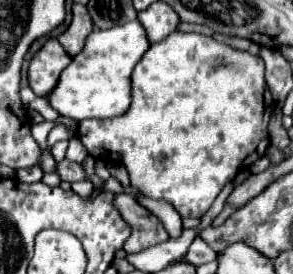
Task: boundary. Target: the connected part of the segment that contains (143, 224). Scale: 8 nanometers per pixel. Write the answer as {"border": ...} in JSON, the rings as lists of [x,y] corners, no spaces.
{"border":[[[125,192],[115,194],[113,206],[119,210],[121,218],[131,226],[131,236],[123,244],[123,250],[127,254],[141,252],[141,250],[161,244],[169,238],[161,220],[157,220],[155,214],[151,214],[147,208],[143,208],[131,194],[125,194]]]}

